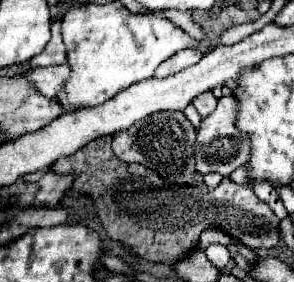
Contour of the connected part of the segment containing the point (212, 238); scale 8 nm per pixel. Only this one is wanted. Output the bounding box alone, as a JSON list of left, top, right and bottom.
[195,228,231,250]

